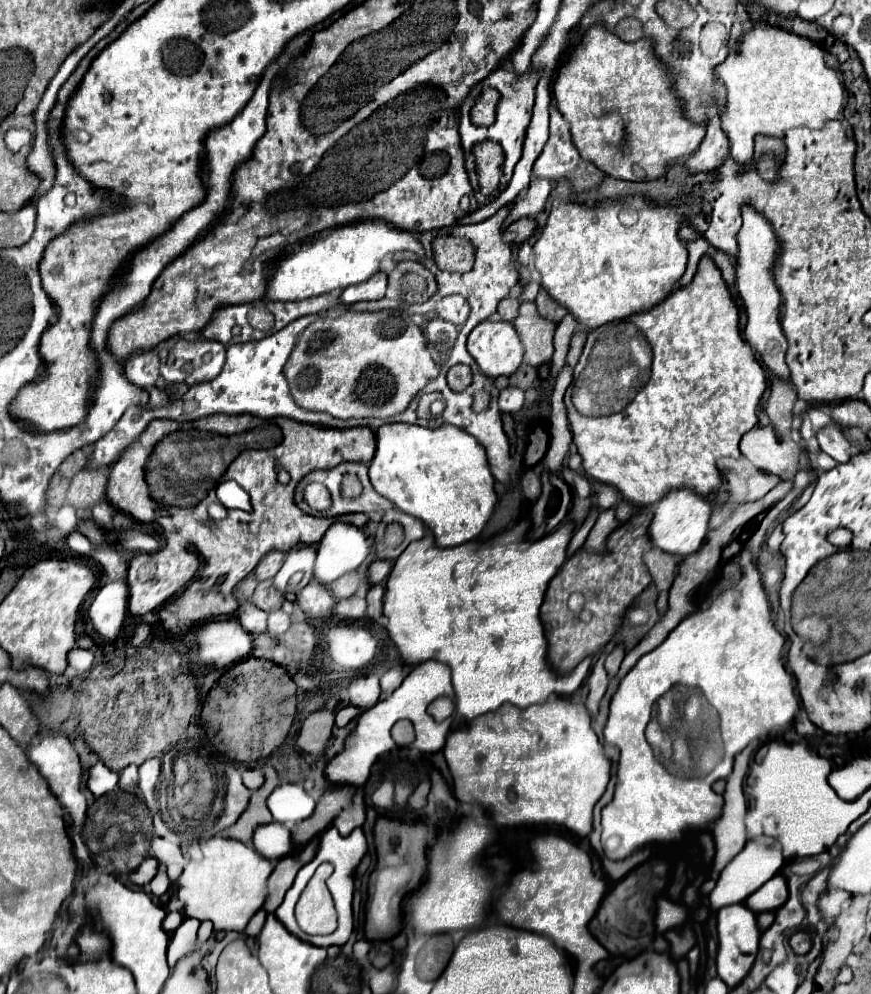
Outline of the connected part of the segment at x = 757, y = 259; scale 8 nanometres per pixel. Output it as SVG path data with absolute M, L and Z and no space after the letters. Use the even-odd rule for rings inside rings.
M745 205L743 207L743 227L739 231L739 259L735 259L737 289L739 289L741 301L747 311L747 325L743 329L743 337L757 353L761 353L765 367L773 375L777 375L781 381L789 381L789 367L785 363L787 339L779 325L781 295L769 273L777 251L779 251L779 243L777 243L777 237L769 221L765 221L765 217L759 215L753 207Z

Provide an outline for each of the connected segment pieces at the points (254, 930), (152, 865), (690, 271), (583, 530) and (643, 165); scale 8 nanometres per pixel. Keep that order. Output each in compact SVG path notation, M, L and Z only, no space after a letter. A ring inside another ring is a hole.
M259 909L259 913L257 913L257 915L253 915L253 917L251 917L251 921L247 923L247 927L245 927L245 933L247 933L249 937L257 937L257 935L259 935L259 931L263 929L265 917L267 917L267 913L265 913L263 909Z
M147 857L145 863L141 863L139 869L129 875L129 879L131 879L135 885L147 885L157 873L159 873L159 861L157 861L155 857Z
M701 237L701 239L697 239L697 241L687 243L687 249L689 249L689 263L687 263L687 271L685 271L685 275L683 275L681 281L679 281L679 287L687 287L687 285L693 281L701 257L705 257L705 255L709 253L709 243Z
M591 507L591 511L589 511L587 519L585 519L585 521L583 521L583 525L573 533L573 537L571 537L571 541L569 541L567 557L571 557L575 551L579 551L579 547L583 547L583 543L585 543L585 539L587 539L587 533L591 531L591 527L593 527L593 523L595 523L595 519L597 519L597 515L599 515L599 509L597 509L597 507Z
M593 27L583 35L581 45L571 53L569 61L561 65L557 71L557 77L553 81L553 97L557 103L557 109L561 115L571 123L571 135L573 143L583 155L583 159L589 159L597 163L607 175L629 179L629 181L645 181L645 179L659 179L665 175L665 171L675 165L681 159L687 159L691 153L697 151L705 127L689 123L675 103L675 95L671 91L671 83L667 79L667 69L655 59L651 51L651 43L647 39L641 39L637 43L625 43L619 37L615 37L611 31L603 27ZM617 109L625 119L625 131L627 131L627 147L623 149L623 155L613 155L605 143L603 135L599 131L599 115Z

